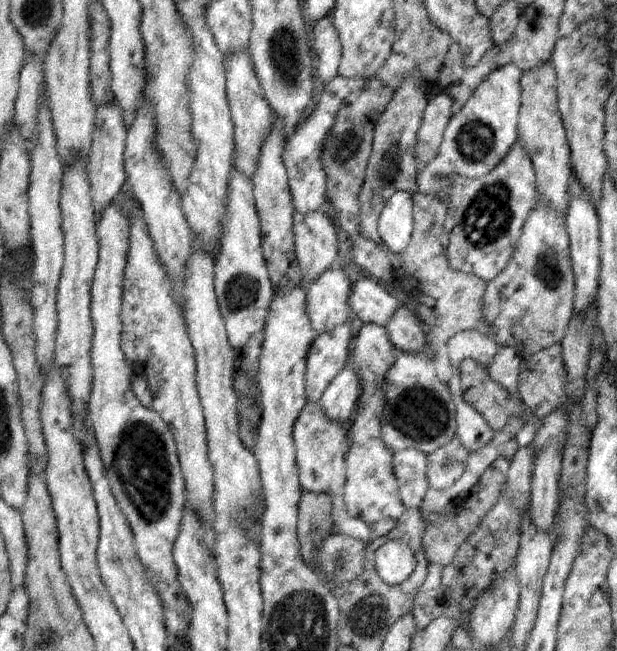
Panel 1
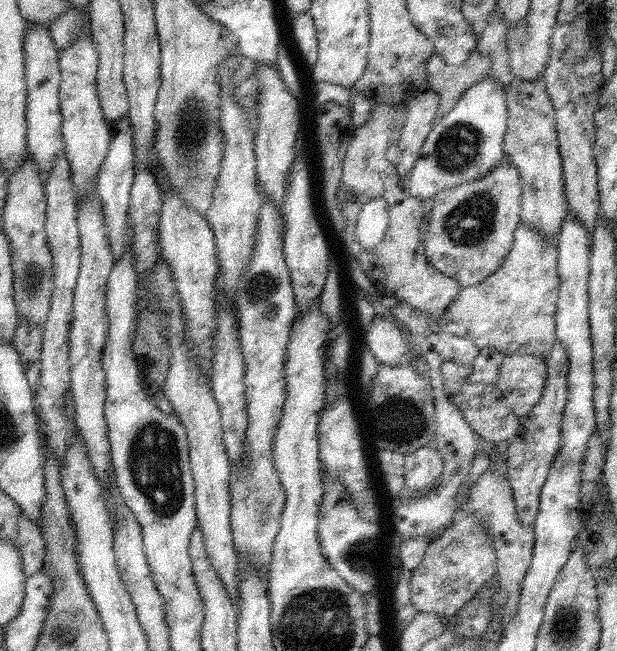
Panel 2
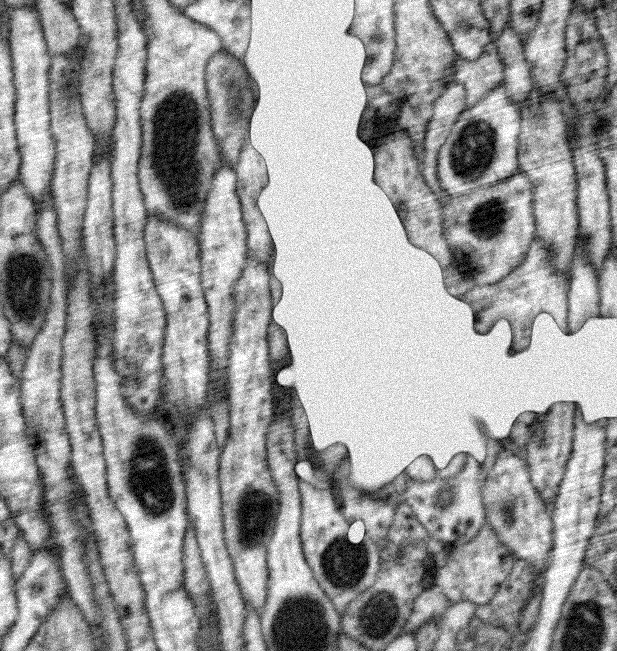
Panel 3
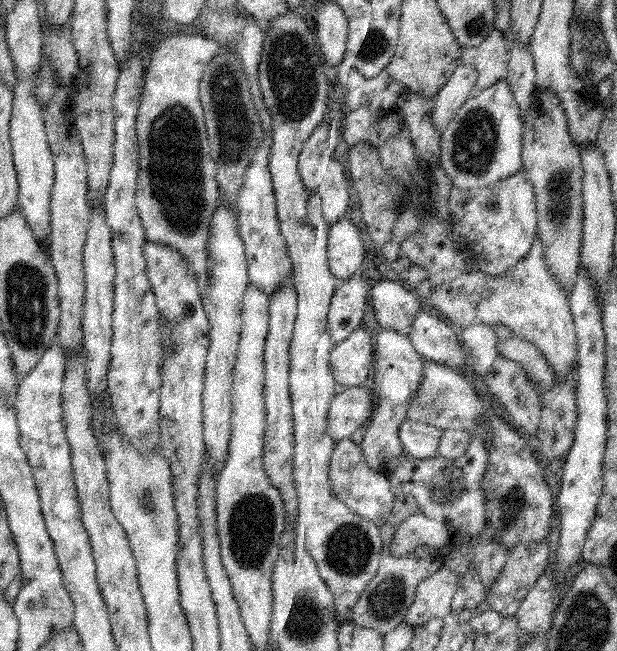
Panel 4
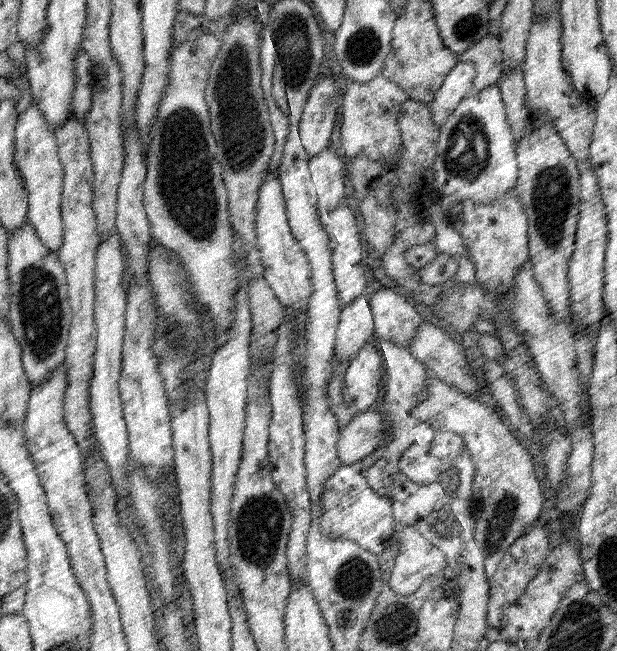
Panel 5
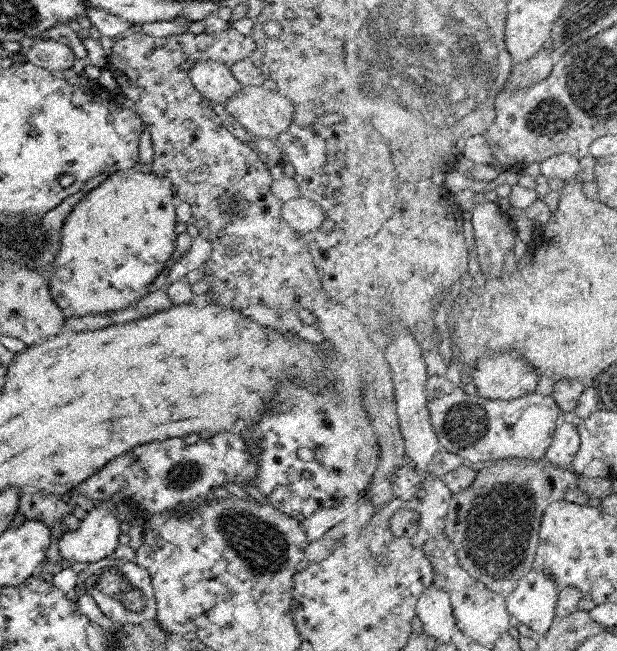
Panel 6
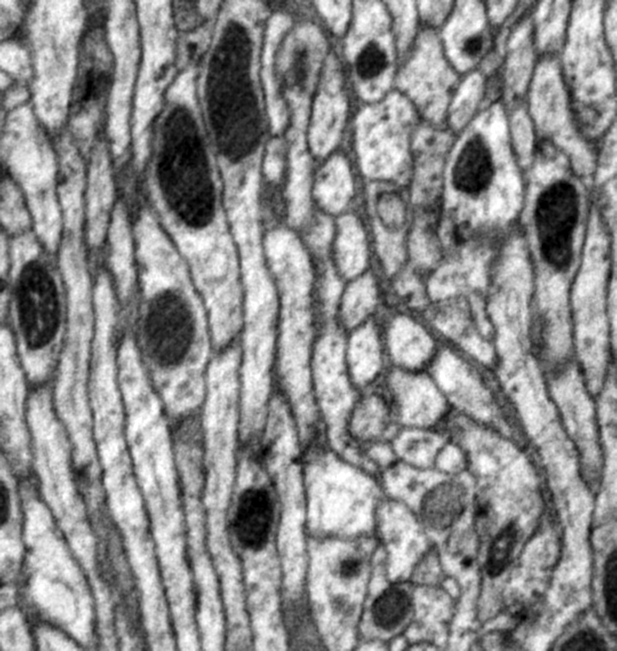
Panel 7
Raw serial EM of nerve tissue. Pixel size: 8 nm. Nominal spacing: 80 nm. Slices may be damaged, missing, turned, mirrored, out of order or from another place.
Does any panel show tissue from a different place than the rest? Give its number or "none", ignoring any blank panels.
6

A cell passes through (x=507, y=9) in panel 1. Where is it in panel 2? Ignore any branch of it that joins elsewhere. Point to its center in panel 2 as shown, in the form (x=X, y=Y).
(x=494, y=42)

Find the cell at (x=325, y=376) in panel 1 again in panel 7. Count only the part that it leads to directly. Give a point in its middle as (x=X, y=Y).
(x=360, y=300)

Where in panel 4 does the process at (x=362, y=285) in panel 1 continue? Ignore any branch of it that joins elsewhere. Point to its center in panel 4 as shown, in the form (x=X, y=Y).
(x=396, y=308)

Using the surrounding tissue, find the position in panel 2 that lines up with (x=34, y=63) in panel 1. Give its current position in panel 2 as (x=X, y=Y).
(x=44, y=61)

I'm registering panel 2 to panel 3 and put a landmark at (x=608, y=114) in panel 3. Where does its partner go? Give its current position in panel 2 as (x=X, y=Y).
(x=599, y=115)

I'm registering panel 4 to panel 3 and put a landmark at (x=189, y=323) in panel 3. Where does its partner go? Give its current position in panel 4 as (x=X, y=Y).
(x=187, y=338)

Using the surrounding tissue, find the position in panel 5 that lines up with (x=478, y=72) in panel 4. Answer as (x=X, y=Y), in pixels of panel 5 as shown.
(x=470, y=73)

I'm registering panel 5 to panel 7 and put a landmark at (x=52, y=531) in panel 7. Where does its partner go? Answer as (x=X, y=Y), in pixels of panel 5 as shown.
(x=58, y=545)

